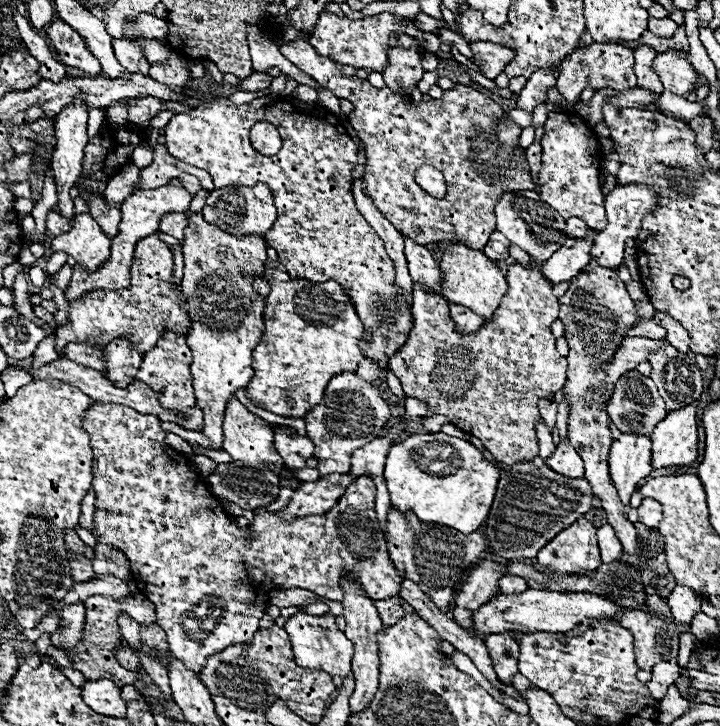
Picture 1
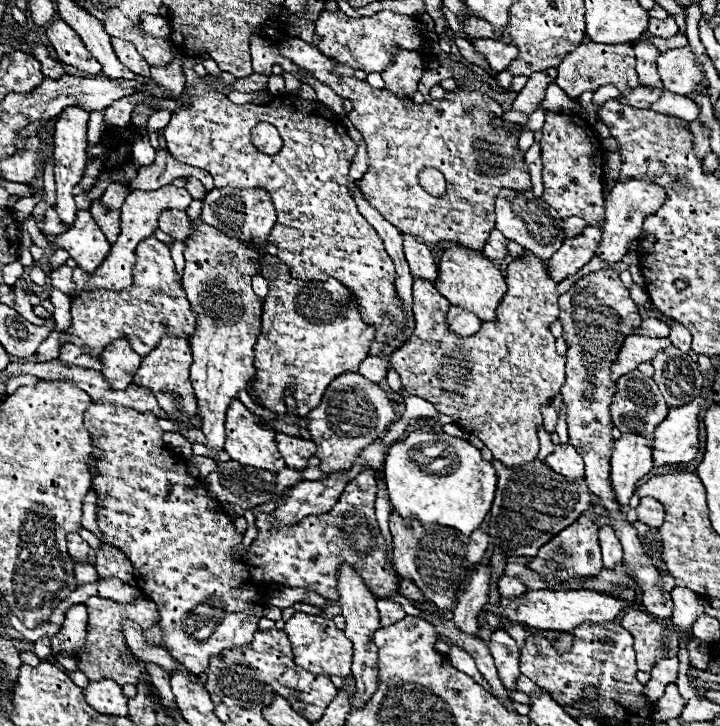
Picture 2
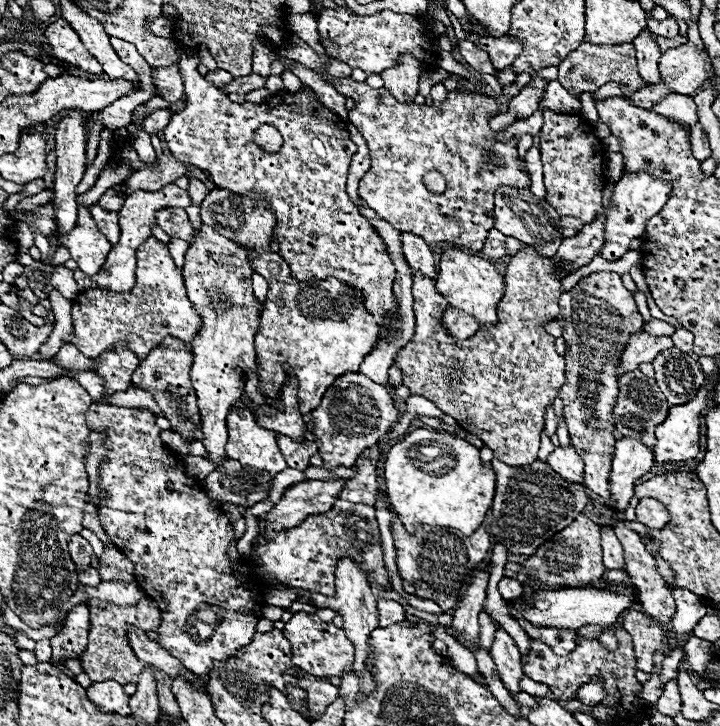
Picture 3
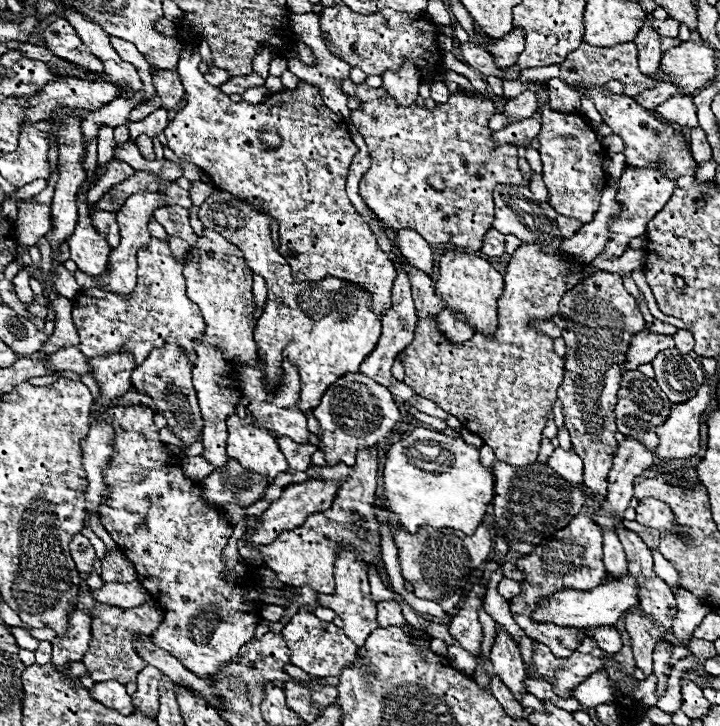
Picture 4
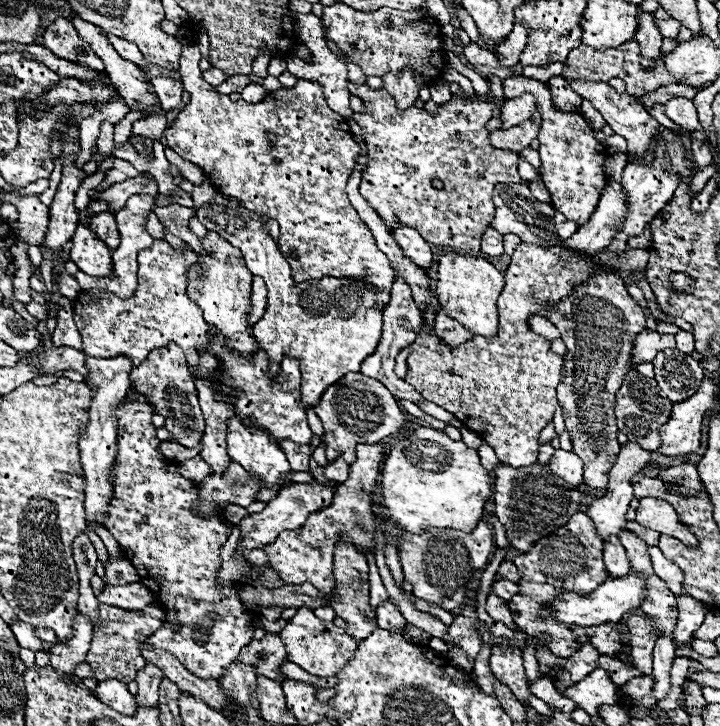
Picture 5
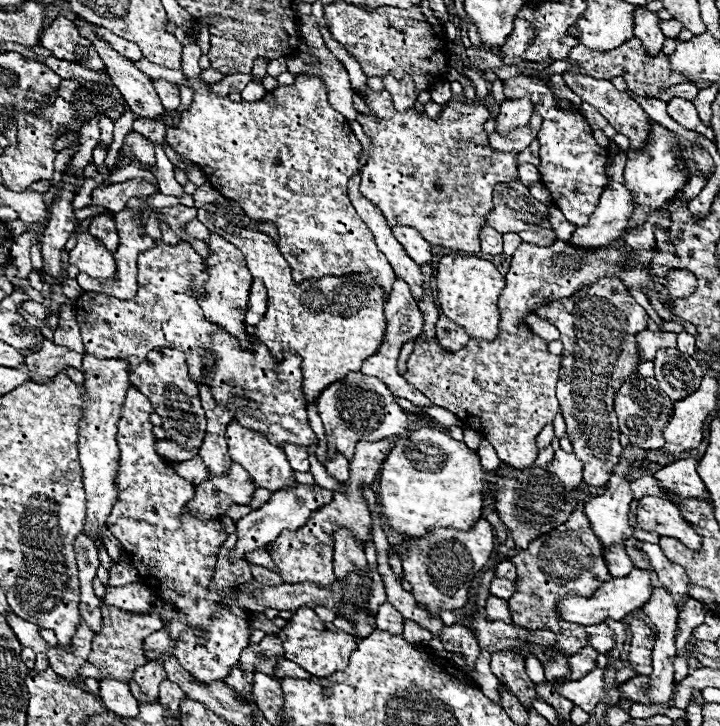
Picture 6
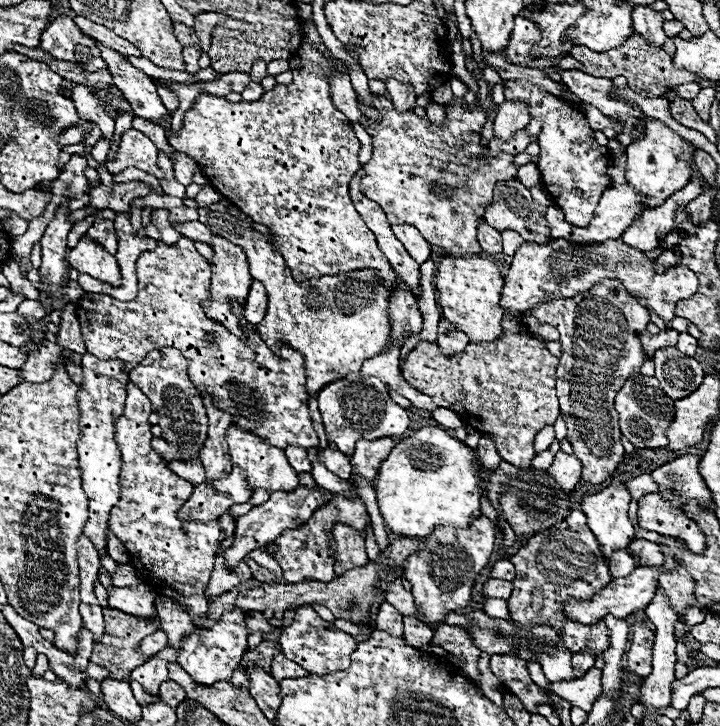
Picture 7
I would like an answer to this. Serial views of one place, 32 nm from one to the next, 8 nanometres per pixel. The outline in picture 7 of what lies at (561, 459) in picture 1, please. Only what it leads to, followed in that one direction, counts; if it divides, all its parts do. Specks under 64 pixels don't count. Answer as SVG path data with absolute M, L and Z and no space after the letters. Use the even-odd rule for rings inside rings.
M560 450L560 452L556 452L554 462L548 468L548 472L554 476L556 484L562 490L570 492L582 478L582 474L580 474L582 472L582 462L574 454L566 454L566 452Z

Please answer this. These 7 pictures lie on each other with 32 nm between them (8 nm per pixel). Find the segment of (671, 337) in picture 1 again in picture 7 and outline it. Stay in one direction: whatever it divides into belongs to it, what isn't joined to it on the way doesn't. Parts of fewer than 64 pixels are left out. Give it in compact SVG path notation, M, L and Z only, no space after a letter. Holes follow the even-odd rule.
M680 332L680 336L678 336L678 346L676 346L676 348L678 348L680 352L684 352L686 356L694 356L696 350L698 350L696 338L690 336L688 332Z

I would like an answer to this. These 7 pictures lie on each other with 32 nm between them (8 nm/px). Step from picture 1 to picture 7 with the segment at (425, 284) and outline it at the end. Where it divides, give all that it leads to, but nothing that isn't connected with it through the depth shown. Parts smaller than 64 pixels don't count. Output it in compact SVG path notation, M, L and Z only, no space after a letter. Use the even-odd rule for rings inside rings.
M396 224L396 226L392 226L392 230L394 230L394 236L404 244L406 252L408 252L418 264L424 264L424 262L430 258L430 244L422 238L422 234L420 234L414 226Z

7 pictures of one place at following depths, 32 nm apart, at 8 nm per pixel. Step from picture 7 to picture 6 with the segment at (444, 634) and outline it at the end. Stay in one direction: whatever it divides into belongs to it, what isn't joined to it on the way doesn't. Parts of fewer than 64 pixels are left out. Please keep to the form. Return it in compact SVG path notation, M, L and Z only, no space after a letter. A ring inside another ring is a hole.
M458 622L458 624L452 624L452 626L444 626L444 632L442 632L440 640L446 644L448 652L464 654L464 658L468 662L466 672L468 672L468 676L474 676L474 662L480 654L476 634L466 624Z

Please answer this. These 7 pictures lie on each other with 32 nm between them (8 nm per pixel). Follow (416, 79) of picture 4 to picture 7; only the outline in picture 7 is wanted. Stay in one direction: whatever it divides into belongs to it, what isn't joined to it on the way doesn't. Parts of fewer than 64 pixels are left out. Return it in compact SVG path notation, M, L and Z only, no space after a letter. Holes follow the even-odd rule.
M386 78L384 84L386 84L386 90L392 98L392 104L398 112L406 112L406 110L412 110L416 106L416 94L414 94L414 88L410 84L402 84L394 78Z

